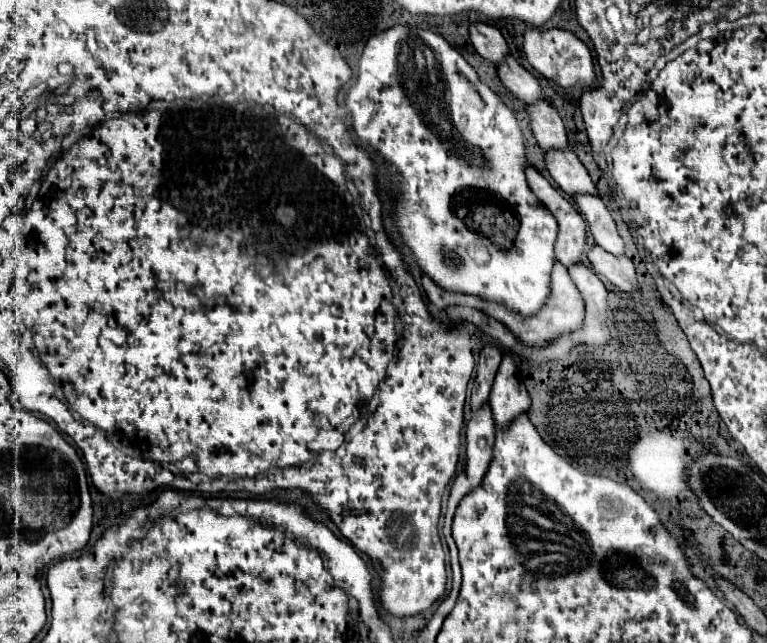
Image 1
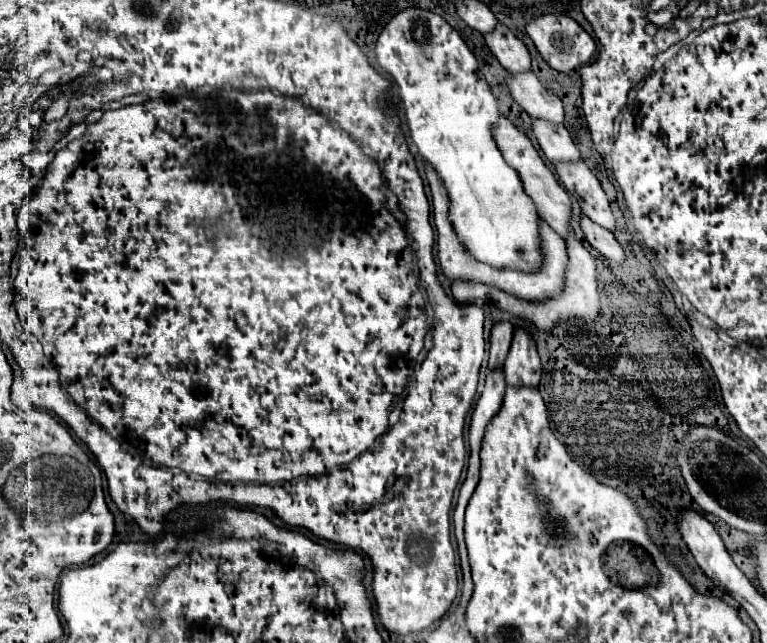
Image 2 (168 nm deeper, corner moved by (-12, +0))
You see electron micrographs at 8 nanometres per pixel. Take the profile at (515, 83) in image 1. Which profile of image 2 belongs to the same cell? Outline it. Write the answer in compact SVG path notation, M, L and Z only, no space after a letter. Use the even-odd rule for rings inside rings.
M502 23L494 27L494 31L484 35L488 49L500 61L500 65L510 73L530 71L530 55L526 45Z

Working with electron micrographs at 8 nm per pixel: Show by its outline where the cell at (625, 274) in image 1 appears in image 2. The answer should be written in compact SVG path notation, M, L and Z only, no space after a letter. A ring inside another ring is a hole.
M586 217L580 219L580 227L582 227L588 243L598 253L608 257L610 261L624 261L624 251L622 251L622 247L618 245L618 241L614 239L614 235L610 231L606 231L604 227L598 227L598 223L592 223Z

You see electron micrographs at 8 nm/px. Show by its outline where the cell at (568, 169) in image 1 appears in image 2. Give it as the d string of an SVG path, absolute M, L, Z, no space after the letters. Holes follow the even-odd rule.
M532 119L532 131L538 145L550 161L578 161L580 153L562 123L546 123L546 119Z

